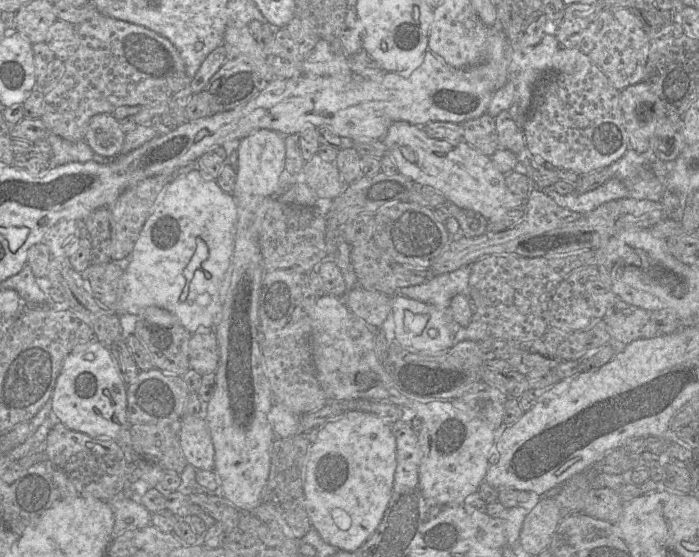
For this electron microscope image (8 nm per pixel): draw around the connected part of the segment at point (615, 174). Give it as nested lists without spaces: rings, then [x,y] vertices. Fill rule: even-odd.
[[[629,148],[620,159],[608,167],[610,178],[616,178],[624,184],[628,197],[660,201],[666,187],[663,180],[652,170],[652,163],[656,160],[659,159],[649,150],[640,154]]]

